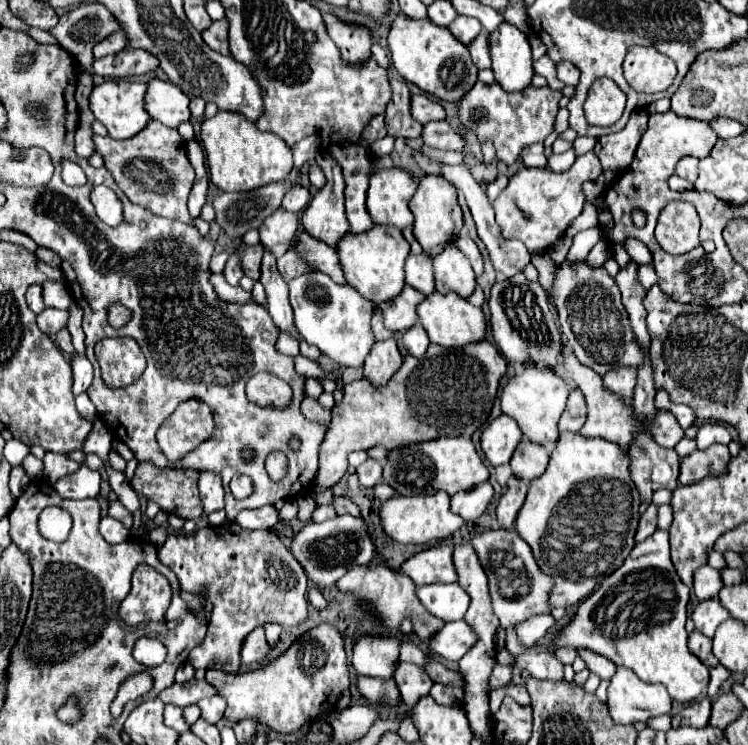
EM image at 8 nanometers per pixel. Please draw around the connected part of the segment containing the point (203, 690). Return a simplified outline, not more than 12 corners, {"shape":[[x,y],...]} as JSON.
{"shape":[[206,680],[172,684],[158,698],[186,708],[216,694]]}

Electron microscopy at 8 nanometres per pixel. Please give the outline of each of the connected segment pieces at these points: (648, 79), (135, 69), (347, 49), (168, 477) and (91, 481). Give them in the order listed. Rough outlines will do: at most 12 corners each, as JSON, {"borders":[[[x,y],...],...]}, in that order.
{"borders":[[[632,46],[624,76],[636,92],[664,92],[676,66],[652,46]],[[122,50],[95,60],[95,74],[132,78],[156,70],[150,52]],[[324,16],[328,36],[356,68],[372,58],[364,26]],[[140,462],[132,488],[164,512],[202,516],[198,472]],[[80,466],[56,482],[62,498],[94,498],[100,474]]]}

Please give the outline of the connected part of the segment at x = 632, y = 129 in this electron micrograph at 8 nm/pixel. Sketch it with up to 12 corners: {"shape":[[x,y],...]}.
{"shape":[[632,112],[620,132],[600,136],[602,168],[626,172],[648,128],[648,112]]}

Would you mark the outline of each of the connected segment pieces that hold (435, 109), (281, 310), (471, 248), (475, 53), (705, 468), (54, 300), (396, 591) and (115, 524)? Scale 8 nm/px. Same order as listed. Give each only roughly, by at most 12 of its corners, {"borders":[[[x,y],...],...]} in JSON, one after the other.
{"borders":[[[424,94],[412,96],[410,114],[420,124],[444,120],[444,108]],[[264,248],[260,282],[266,308],[280,330],[296,336],[288,284],[276,256]],[[470,236],[454,244],[470,260],[476,276],[484,270],[482,254]],[[482,32],[470,46],[472,62],[490,68],[488,34]],[[722,444],[682,458],[678,482],[688,486],[728,470]],[[46,282],[42,296],[48,308],[70,308],[66,282]],[[380,556],[335,583],[366,600],[386,626],[410,616],[422,642],[444,626],[416,586]],[[110,516],[100,520],[100,532],[110,544],[130,538],[130,530]]]}

